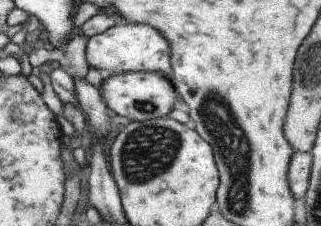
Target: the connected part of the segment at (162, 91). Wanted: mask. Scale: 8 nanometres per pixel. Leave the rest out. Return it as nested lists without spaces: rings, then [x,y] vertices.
[[[128,71],[107,76],[98,88],[105,105],[114,114],[132,121],[147,121],[167,116],[173,108],[180,106],[180,100],[167,76],[158,72]]]

